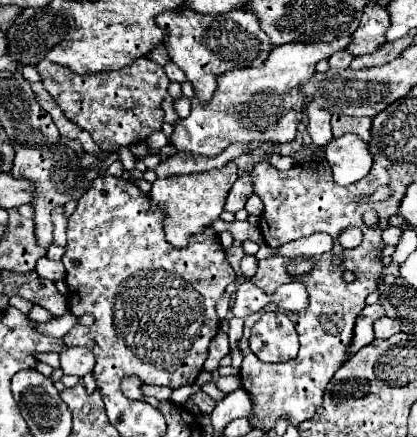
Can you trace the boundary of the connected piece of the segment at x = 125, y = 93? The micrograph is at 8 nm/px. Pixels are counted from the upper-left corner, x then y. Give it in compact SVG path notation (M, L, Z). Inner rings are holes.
M139 58L131 66L115 72L99 74L75 74L67 66L41 60L37 64L41 82L45 90L59 104L69 122L77 124L81 130L87 130L93 142L105 152L117 152L123 146L145 142L153 132L163 126L163 100L167 98L169 78L163 72L163 66L155 64L149 58Z

